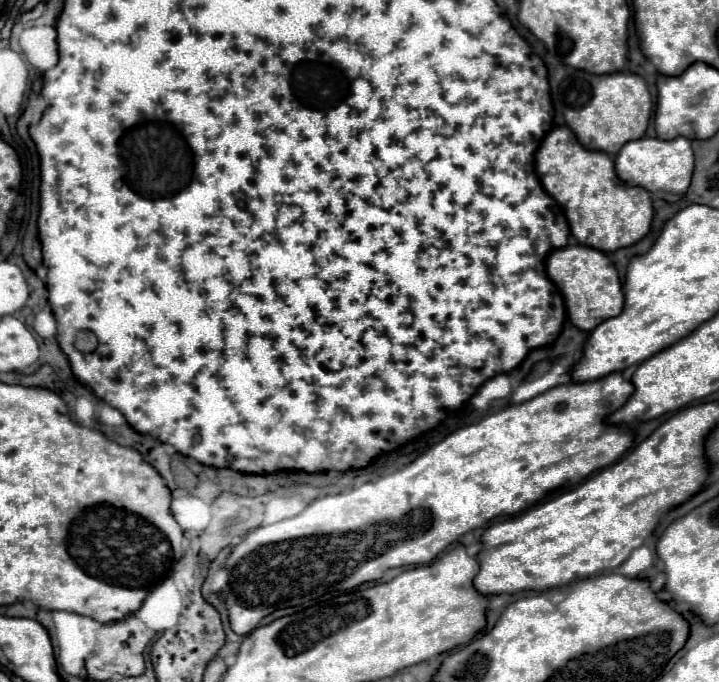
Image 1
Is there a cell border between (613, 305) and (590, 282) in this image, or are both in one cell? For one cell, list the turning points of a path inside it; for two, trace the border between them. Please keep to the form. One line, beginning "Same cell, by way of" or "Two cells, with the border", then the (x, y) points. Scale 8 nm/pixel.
Same cell, by way of (600, 299)

